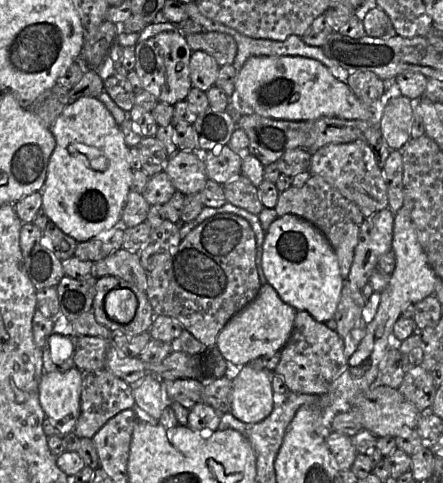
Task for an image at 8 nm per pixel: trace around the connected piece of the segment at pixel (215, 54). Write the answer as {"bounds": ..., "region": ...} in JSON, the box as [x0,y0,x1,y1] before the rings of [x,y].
{"bounds":[184,32,237,66],"region":[[[207,32],[184,34],[192,51],[204,51],[211,55],[219,66],[233,65],[237,55],[237,42],[226,33]]]}

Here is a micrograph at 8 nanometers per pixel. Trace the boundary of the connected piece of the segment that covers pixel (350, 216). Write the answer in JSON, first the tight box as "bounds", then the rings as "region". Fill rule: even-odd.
{"bounds":[274,175,365,280],"region":[[[311,175],[303,186],[291,186],[281,192],[274,209],[278,217],[292,214],[318,228],[332,245],[338,258],[341,275],[343,279],[347,280],[353,263],[355,247],[358,243],[360,227],[365,218],[355,203],[345,198],[322,177]]]}

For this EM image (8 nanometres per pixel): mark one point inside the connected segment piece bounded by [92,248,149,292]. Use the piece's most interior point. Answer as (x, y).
(123, 264)

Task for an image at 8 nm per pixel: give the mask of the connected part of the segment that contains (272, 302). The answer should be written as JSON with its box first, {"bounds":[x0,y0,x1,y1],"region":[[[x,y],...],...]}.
{"bounds":[216,285,296,367],"region":[[[262,285],[257,297],[233,316],[221,330],[216,347],[231,367],[241,367],[258,357],[271,357],[288,342],[294,328],[296,312],[281,300],[271,285]]]}

